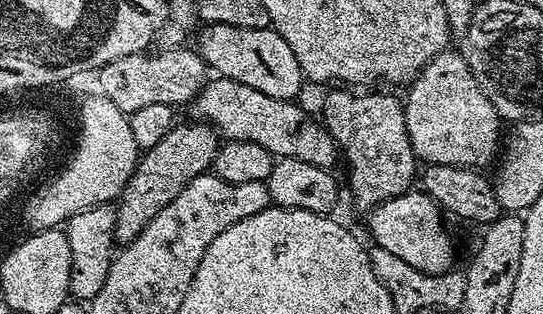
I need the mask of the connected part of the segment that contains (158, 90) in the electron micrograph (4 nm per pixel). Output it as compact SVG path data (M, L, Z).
M188 48L133 53L124 55L124 59L112 59L112 63L97 70L97 92L116 103L116 107L127 115L140 111L140 107L149 107L151 103L189 106L208 80L208 66L199 53Z

